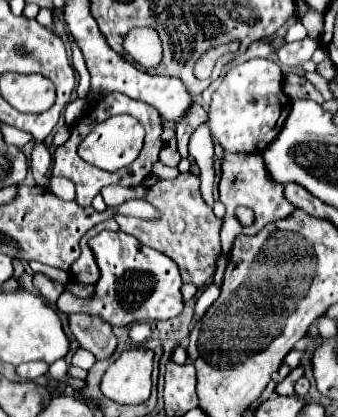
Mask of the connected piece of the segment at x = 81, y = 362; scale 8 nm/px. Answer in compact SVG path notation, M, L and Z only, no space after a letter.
M77 348L75 354L73 354L73 358L71 358L71 364L89 370L95 364L95 356L91 356L91 352L87 352L85 348Z

